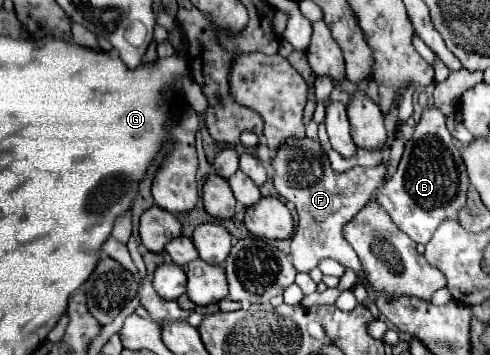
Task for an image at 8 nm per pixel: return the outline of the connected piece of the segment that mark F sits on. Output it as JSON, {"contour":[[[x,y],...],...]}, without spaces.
{"contour":[[[295,139],[283,141],[271,157],[273,183],[277,193],[295,203],[299,215],[299,229],[291,237],[291,257],[297,271],[311,271],[321,259],[335,259],[343,267],[355,271],[359,279],[365,281],[361,261],[353,247],[343,237],[343,225],[371,199],[375,189],[383,183],[385,165],[379,167],[351,167],[343,173],[331,169],[329,157],[317,139]]]}

